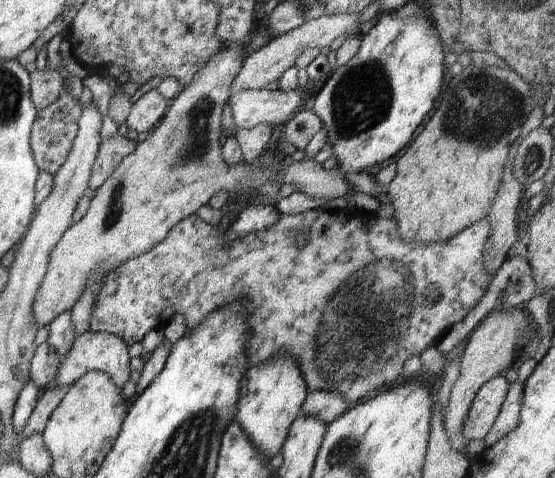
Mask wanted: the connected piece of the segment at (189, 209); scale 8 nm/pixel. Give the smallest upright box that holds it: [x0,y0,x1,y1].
[33,33,352,330]

